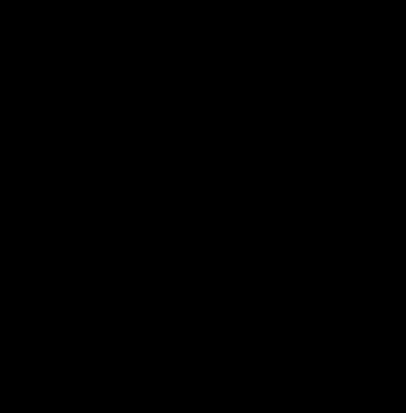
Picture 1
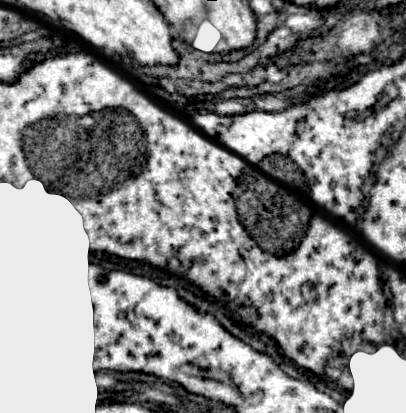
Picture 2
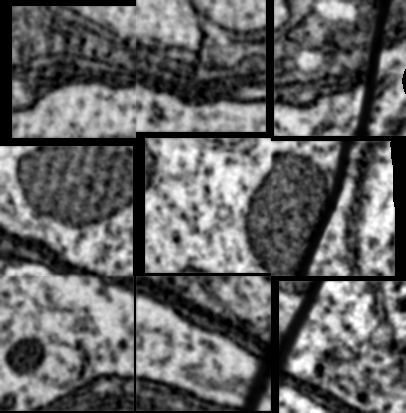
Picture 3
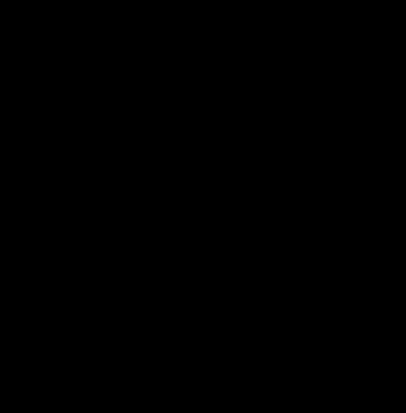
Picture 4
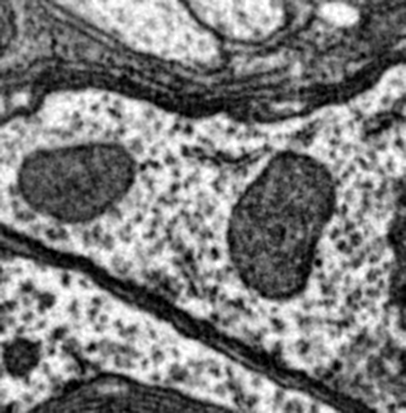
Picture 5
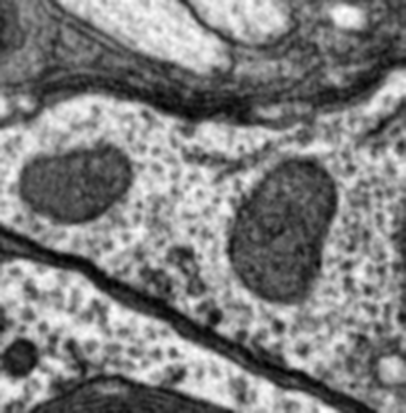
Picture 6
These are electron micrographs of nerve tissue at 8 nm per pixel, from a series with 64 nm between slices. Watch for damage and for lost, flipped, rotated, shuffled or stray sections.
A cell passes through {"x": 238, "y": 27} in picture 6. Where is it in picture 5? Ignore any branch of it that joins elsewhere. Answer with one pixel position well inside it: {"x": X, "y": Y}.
{"x": 237, "y": 0}

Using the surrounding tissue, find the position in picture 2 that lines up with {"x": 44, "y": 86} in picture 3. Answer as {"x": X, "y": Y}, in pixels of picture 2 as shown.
{"x": 36, "y": 65}

